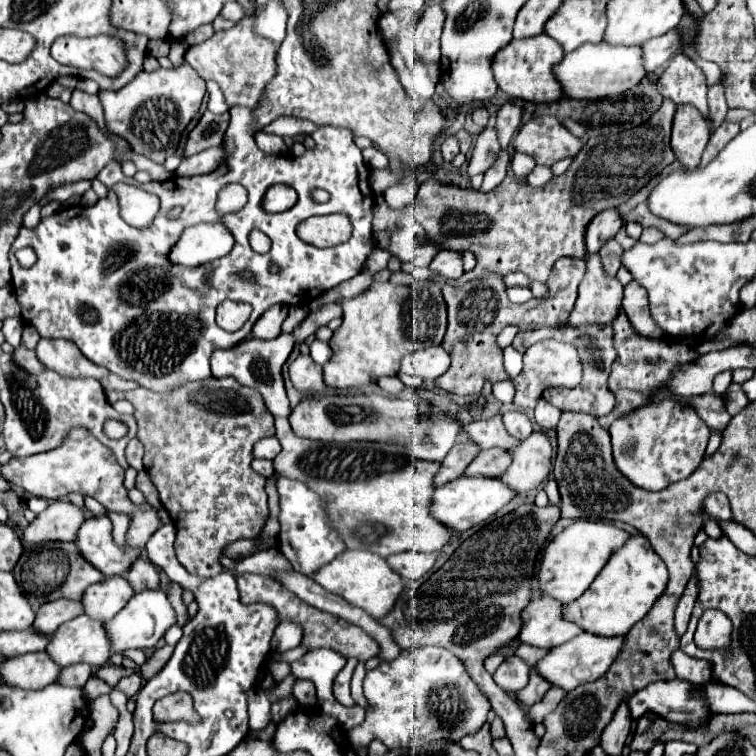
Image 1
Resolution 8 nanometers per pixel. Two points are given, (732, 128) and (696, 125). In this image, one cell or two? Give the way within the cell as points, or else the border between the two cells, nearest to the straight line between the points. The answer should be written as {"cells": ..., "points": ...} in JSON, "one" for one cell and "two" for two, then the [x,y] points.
{"cells":"two","points":[[700,166],[700,162],[703,153],[705,152],[707,143],[709,142],[711,133]]}

